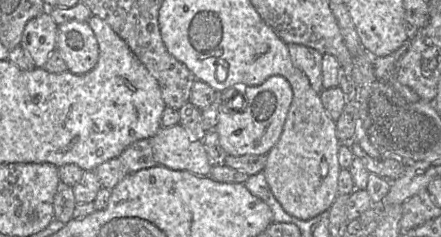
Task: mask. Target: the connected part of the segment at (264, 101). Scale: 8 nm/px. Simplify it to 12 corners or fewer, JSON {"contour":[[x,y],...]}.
{"contour":[[283,76],[242,86],[214,129],[230,156],[266,155],[293,99]]}

